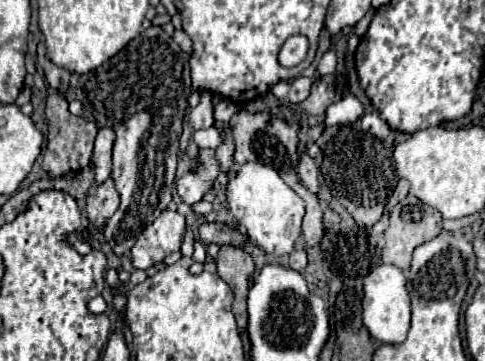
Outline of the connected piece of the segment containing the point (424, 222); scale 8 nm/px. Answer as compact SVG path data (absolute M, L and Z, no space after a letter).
M406 196L402 202L398 202L394 206L394 210L390 212L390 226L384 234L386 240L386 250L382 250L382 262L384 264L394 264L400 270L408 270L410 268L410 260L412 260L412 252L416 246L436 238L442 232L442 216L436 208L430 208L428 204L422 204L416 196Z

